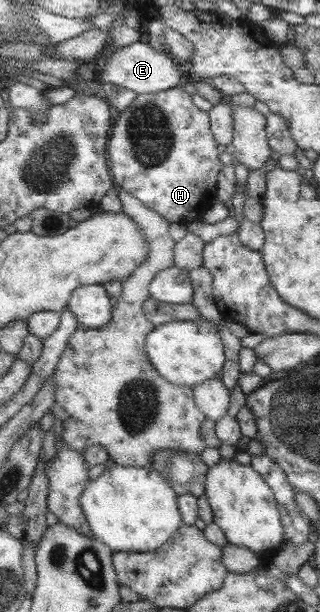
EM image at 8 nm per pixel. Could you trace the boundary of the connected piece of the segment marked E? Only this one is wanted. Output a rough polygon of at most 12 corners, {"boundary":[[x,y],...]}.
{"boundary":[[145,40],[116,48],[103,84],[144,93],[178,87],[182,73],[167,50]]}

